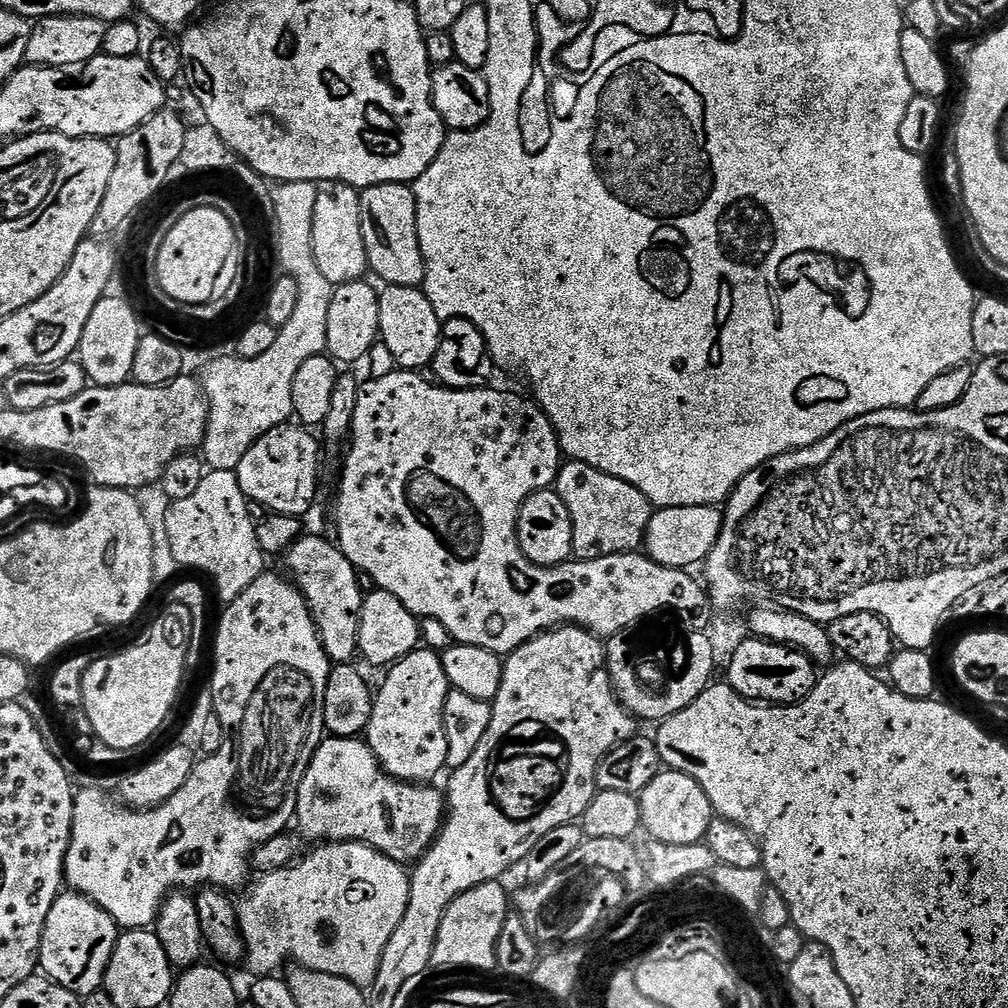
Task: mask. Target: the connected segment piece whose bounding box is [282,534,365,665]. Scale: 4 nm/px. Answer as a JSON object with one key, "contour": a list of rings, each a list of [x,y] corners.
{"contour":[[[301,535],[300,539],[295,540],[288,547],[287,552],[283,553],[282,560],[288,567],[286,569],[287,575],[294,581],[296,587],[304,593],[304,600],[308,603],[308,609],[312,611],[316,629],[320,632],[320,641],[329,660],[332,661],[333,665],[338,665],[357,659],[360,611],[362,610],[365,593],[360,592],[361,577],[358,575],[356,567],[348,561],[346,554],[342,554],[342,550],[331,539],[329,540],[323,540],[320,536]]]}

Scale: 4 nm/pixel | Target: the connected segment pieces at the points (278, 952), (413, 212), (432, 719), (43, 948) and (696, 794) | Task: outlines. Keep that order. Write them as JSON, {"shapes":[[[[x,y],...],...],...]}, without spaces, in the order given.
{"shapes":[[[[353,840],[324,842],[313,848],[316,849],[309,856],[301,855],[286,868],[263,873],[260,881],[247,889],[248,897],[239,901],[246,965],[256,978],[273,975],[280,970],[276,968],[283,969],[289,962],[295,962],[316,972],[334,974],[361,986],[371,986],[378,974],[382,954],[390,942],[390,934],[398,930],[398,922],[402,922],[402,914],[406,914],[412,885],[409,869],[386,858],[386,854],[368,844]]],[[[379,184],[360,192],[362,210],[362,238],[366,242],[366,258],[371,275],[377,281],[384,280],[385,285],[420,288],[424,282],[424,259],[418,246],[418,210],[416,193],[407,184]]],[[[427,646],[414,649],[406,658],[391,665],[383,673],[384,681],[375,693],[372,701],[372,713],[366,729],[366,743],[378,758],[380,767],[393,780],[409,784],[424,784],[432,782],[440,771],[445,771],[446,758],[446,726],[444,725],[444,711],[446,698],[450,691],[448,675],[444,669],[444,662],[439,651],[433,651]]],[[[61,891],[50,914],[46,914],[38,957],[39,971],[75,996],[83,998],[99,992],[104,987],[104,975],[114,954],[117,935],[118,925],[102,906],[79,892]]],[[[662,770],[650,786],[638,793],[638,799],[643,831],[648,831],[653,841],[669,846],[690,846],[707,837],[710,822],[714,819],[712,803],[706,798],[706,790],[702,790],[694,778],[681,772]]]]}

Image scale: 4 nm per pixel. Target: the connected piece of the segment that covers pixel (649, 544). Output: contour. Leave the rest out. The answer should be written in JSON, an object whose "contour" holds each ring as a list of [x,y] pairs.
{"contour":[[[678,506],[677,508],[662,508],[653,511],[650,526],[644,535],[643,551],[654,562],[667,568],[683,568],[692,570],[703,565],[710,550],[718,542],[718,534],[724,521],[723,511],[719,507]]]}

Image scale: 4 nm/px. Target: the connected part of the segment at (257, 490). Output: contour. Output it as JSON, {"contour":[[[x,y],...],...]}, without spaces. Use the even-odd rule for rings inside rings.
{"contour":[[[289,422],[282,428],[270,430],[246,450],[246,458],[238,462],[235,473],[253,505],[261,504],[268,512],[307,517],[320,484],[320,452],[322,456],[321,441],[316,441],[308,432],[311,431],[307,427]]]}

